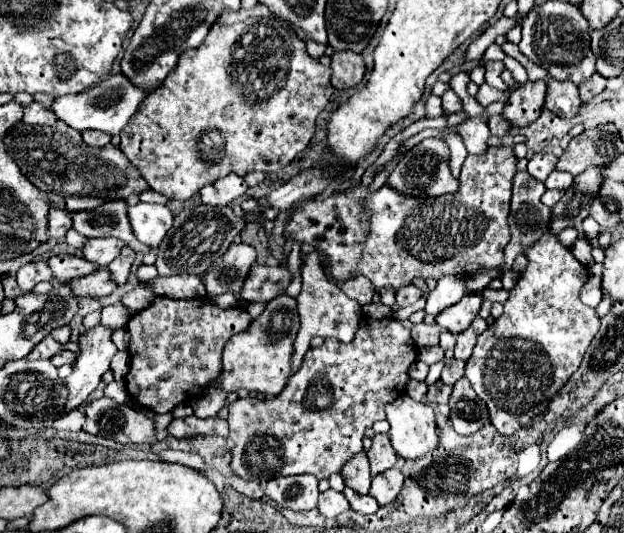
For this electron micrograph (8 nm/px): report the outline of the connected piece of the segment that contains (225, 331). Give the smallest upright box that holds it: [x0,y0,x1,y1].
[126,297,250,413]

